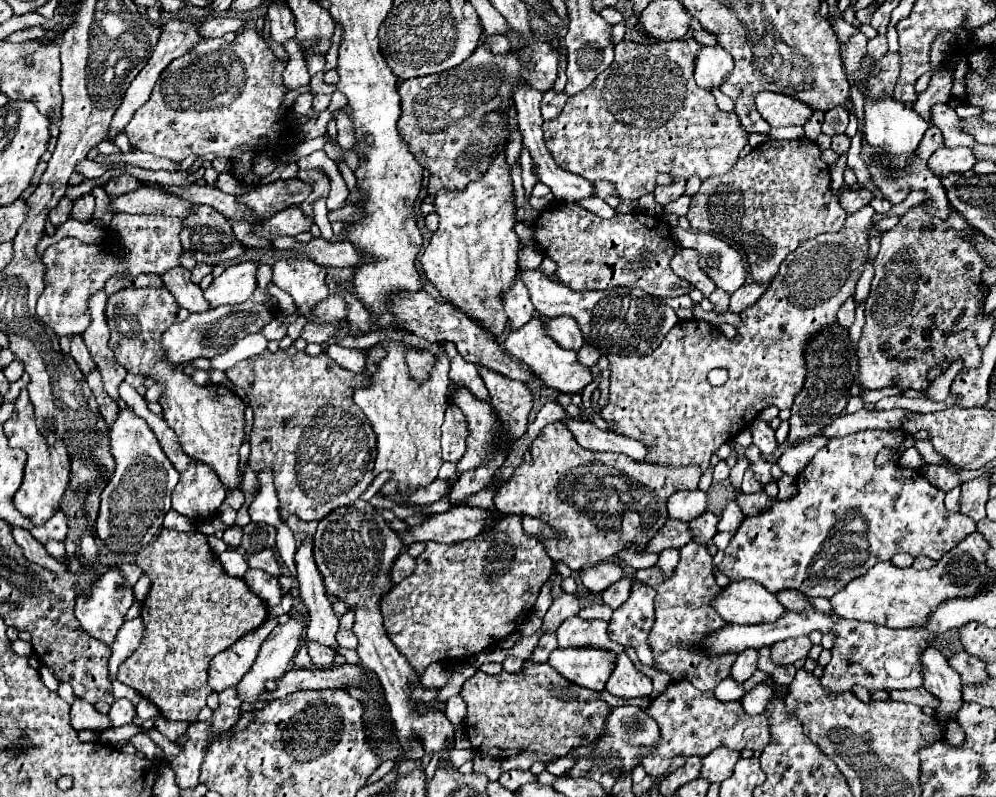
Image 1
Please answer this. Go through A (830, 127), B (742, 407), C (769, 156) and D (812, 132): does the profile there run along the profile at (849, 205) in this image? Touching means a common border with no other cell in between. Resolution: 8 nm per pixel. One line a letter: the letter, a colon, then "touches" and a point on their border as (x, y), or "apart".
A: apart
B: touches (857, 210)
C: touches (840, 205)
D: apart

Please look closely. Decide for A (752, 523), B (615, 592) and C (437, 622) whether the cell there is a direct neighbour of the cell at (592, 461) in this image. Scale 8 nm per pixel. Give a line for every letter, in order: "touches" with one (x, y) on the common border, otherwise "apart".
A: apart
B: apart
C: touches (545, 550)

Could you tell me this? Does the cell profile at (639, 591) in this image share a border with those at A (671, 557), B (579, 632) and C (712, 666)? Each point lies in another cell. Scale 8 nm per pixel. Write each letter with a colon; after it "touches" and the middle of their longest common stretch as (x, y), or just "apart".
A: apart
B: touches (611, 638)
C: touches (653, 616)

